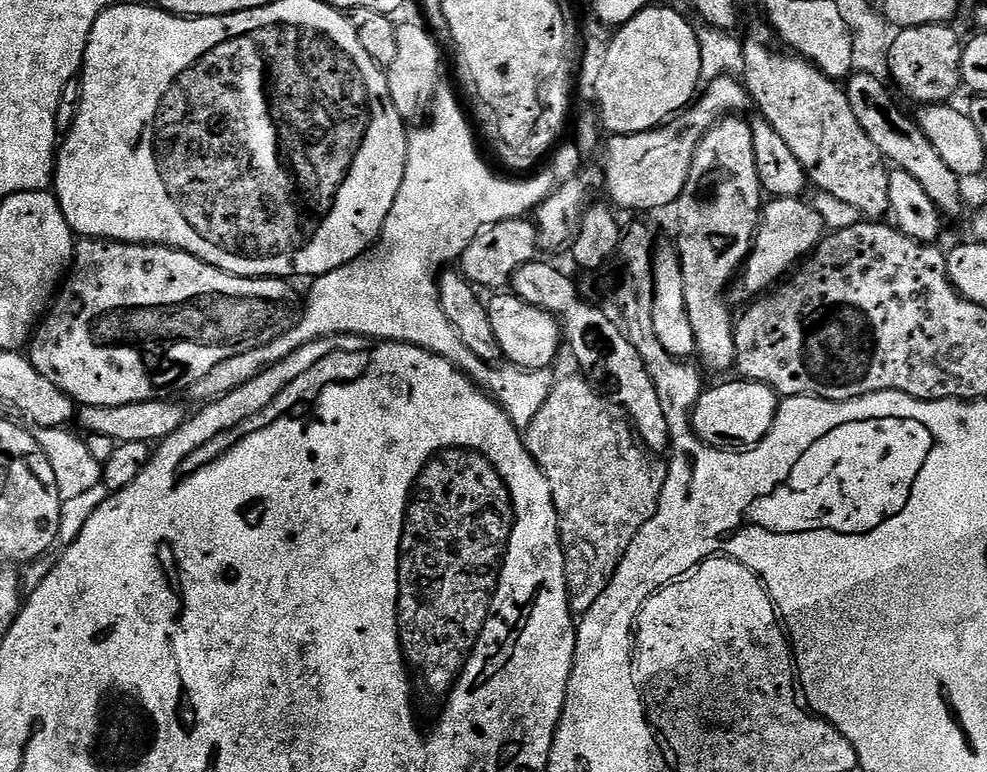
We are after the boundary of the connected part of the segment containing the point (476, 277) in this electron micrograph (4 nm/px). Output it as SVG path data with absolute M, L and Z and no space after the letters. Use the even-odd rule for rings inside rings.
M531 219L503 220L480 228L458 261L459 271L477 289L500 288L509 283L519 268L537 259L540 233Z

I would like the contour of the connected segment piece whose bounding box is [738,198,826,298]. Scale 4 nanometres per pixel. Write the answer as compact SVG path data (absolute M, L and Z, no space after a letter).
M772 198L763 205L760 228L756 232L756 243L752 245L752 252L745 260L742 275L738 280L738 284L741 284L752 298L759 297L773 286L779 285L825 235L823 218L802 201L800 198L791 200Z

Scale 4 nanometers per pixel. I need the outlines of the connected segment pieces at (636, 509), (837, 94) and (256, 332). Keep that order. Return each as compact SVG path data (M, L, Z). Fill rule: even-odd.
M575 375L565 380L557 379L550 398L546 398L546 406L538 410L538 415L534 422L530 422L522 439L542 474L546 474L546 482L550 482L552 501L560 516L568 605L572 608L573 617L579 618L590 610L590 606L594 606L594 602L598 602L602 590L610 586L610 578L614 578L614 570L618 570L626 550L630 550L634 534L638 534L638 530L642 530L642 526L654 518L662 486L668 477L668 466L663 459L650 455L643 443L638 442L631 427L623 428L604 416L604 404L596 393L599 391L583 375Z
M761 28L754 29L748 40L743 41L745 72L742 83L754 108L760 111L757 113L774 126L778 138L790 146L790 154L798 158L811 187L813 184L821 188L838 203L861 212L864 215L861 217L887 217L890 168L878 146L866 138L866 130L858 126L858 118L854 118L854 110L850 110L847 91L804 57L779 47L771 48L769 33Z
M84 238L75 245L70 271L63 277L46 315L37 323L30 337L30 359L38 374L42 374L42 378L54 382L58 390L62 390L80 406L126 406L134 402L157 399L158 393L183 393L194 382L198 382L198 378L202 378L207 371L218 366L218 362L234 358L234 354L242 354L245 350L254 350L254 346L268 344L275 336L280 336L290 327L297 319L298 304L296 308L296 292L288 284L291 283L284 278L235 276L202 262L197 256L179 252L177 248L166 248L163 244L126 244L122 240Z

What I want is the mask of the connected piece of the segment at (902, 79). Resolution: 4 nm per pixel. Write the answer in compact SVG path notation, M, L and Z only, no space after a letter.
M927 24L901 28L892 36L888 69L890 80L901 88L916 106L942 104L951 101L956 91L961 91L960 63L964 44L958 33L948 24Z

